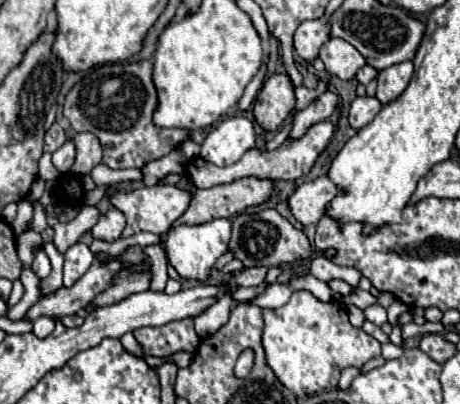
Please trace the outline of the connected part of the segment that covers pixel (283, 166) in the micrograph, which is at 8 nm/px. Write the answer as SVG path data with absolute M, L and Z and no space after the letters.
M321 121L317 125L313 125L301 139L297 141L285 141L279 149L275 151L259 151L259 149L249 149L249 153L245 153L237 163L227 165L227 167L217 167L201 157L197 157L197 185L207 185L207 187L215 187L215 185L223 185L223 183L231 183L243 177L257 177L257 179L273 179L273 181L295 181L303 175L307 175L311 171L311 167L315 165L317 157L321 155L321 151L327 147L329 139L333 137L333 125L329 121Z

